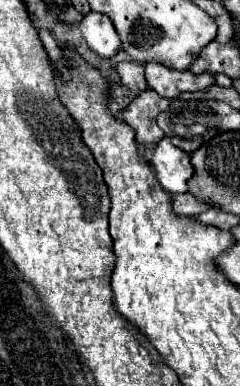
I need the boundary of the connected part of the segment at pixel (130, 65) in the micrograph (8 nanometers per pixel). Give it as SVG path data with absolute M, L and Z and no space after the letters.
M123 61L117 67L121 83L131 89L133 93L143 93L147 89L147 81L145 81L145 67L133 61Z

